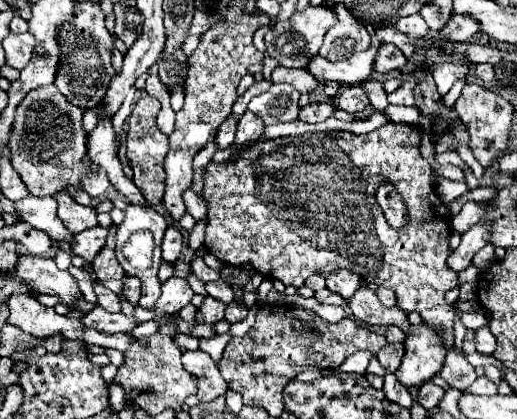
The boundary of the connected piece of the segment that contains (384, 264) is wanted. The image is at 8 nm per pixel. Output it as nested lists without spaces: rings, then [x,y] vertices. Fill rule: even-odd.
[[[385,124],[369,134],[351,132],[311,132],[303,136],[285,136],[279,140],[259,140],[241,150],[239,158],[225,162],[209,162],[204,167],[203,195],[209,200],[209,224],[204,245],[209,254],[229,266],[243,266],[251,262],[251,268],[267,278],[277,278],[285,286],[305,286],[305,280],[313,274],[331,276],[345,268],[373,282],[377,286],[391,288],[397,296],[397,306],[405,312],[419,312],[423,322],[437,330],[445,344],[447,358],[441,368],[443,380],[457,390],[465,390],[475,382],[475,368],[467,362],[465,354],[455,348],[455,310],[443,296],[447,290],[459,286],[459,274],[447,264],[451,256],[451,214],[435,192],[431,168],[421,156],[421,130],[409,124]],[[381,184],[393,184],[402,196],[409,212],[409,222],[399,230],[391,228],[385,220],[381,206],[377,204],[377,188]]]

